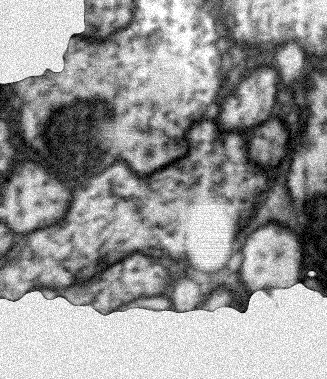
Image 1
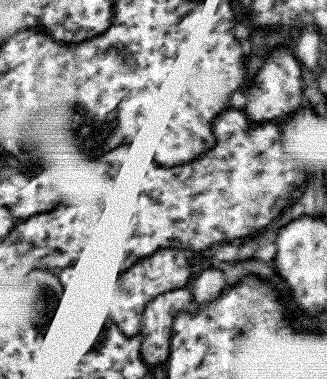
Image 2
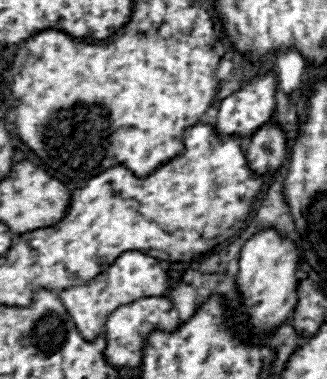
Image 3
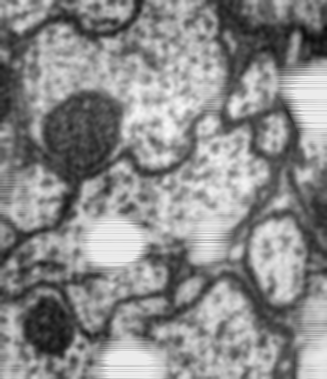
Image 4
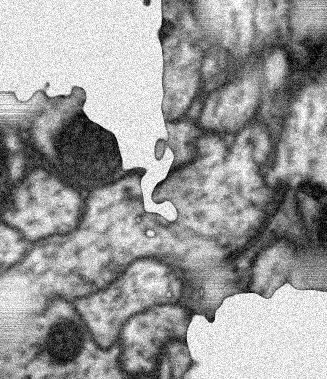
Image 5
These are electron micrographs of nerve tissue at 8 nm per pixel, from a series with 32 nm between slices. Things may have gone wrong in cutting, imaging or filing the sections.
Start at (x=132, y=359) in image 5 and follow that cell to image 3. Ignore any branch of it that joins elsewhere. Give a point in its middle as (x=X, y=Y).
(x=126, y=331)

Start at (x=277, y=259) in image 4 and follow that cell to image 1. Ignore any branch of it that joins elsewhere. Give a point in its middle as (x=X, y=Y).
(x=273, y=258)

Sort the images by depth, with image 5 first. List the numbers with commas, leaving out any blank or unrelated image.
5, 3, 1, 2, 4

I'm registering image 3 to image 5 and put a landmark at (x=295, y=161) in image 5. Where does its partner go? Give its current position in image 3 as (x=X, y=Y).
(x=310, y=168)

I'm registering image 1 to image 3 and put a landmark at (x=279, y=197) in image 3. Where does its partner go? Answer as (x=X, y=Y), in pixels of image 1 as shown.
(x=279, y=197)

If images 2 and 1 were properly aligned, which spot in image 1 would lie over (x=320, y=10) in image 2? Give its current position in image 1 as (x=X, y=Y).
(x=304, y=19)

